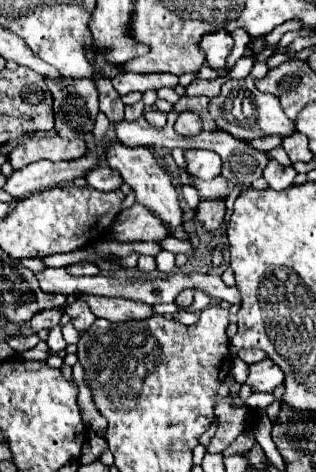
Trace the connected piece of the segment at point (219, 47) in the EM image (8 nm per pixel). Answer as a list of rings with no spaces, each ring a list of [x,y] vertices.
[[[217,31],[211,35],[205,35],[201,41],[201,49],[207,55],[207,63],[213,69],[225,67],[225,59],[233,49],[233,37],[227,31]]]

